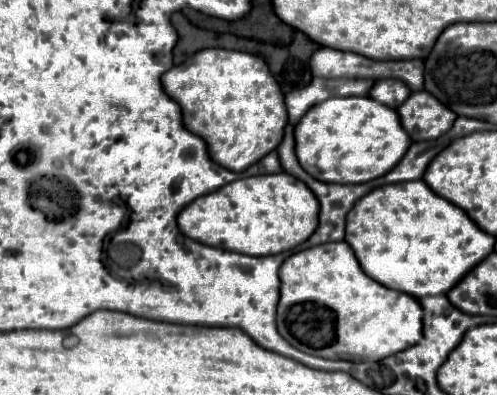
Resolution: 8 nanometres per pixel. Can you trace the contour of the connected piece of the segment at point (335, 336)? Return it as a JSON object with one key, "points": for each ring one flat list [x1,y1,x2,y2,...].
{"points":[[345,241,323,243,317,247,303,249,285,259,279,271,281,277,281,299,277,307,279,333,299,351,325,359,347,359,347,361,379,361,387,355,405,351,407,347,423,339,423,307,419,299,403,291,387,289,359,267,355,253]]}

